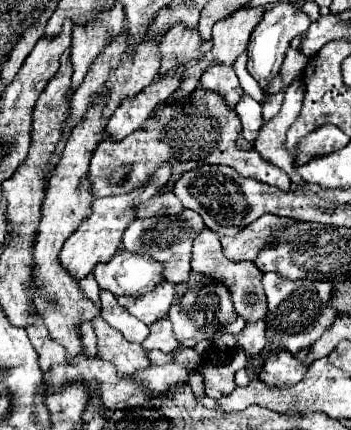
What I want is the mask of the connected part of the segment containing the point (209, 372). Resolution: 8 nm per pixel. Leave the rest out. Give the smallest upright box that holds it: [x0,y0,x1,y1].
[197,358,244,398]

